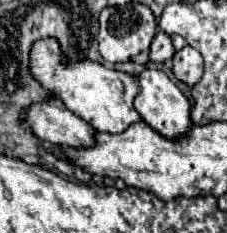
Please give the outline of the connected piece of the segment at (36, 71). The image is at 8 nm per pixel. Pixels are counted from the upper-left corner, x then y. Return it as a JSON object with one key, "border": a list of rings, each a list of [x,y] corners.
{"border":[[[53,38],[35,42],[31,50],[31,74],[45,88],[49,88],[55,94],[55,98],[59,98],[71,112],[75,112],[85,122],[89,122],[97,132],[119,134],[119,132],[125,132],[131,124],[141,122],[141,116],[133,106],[135,94],[139,94],[137,78],[125,72],[107,70],[105,66],[97,62],[89,62],[89,60],[63,64],[59,44]]]}

